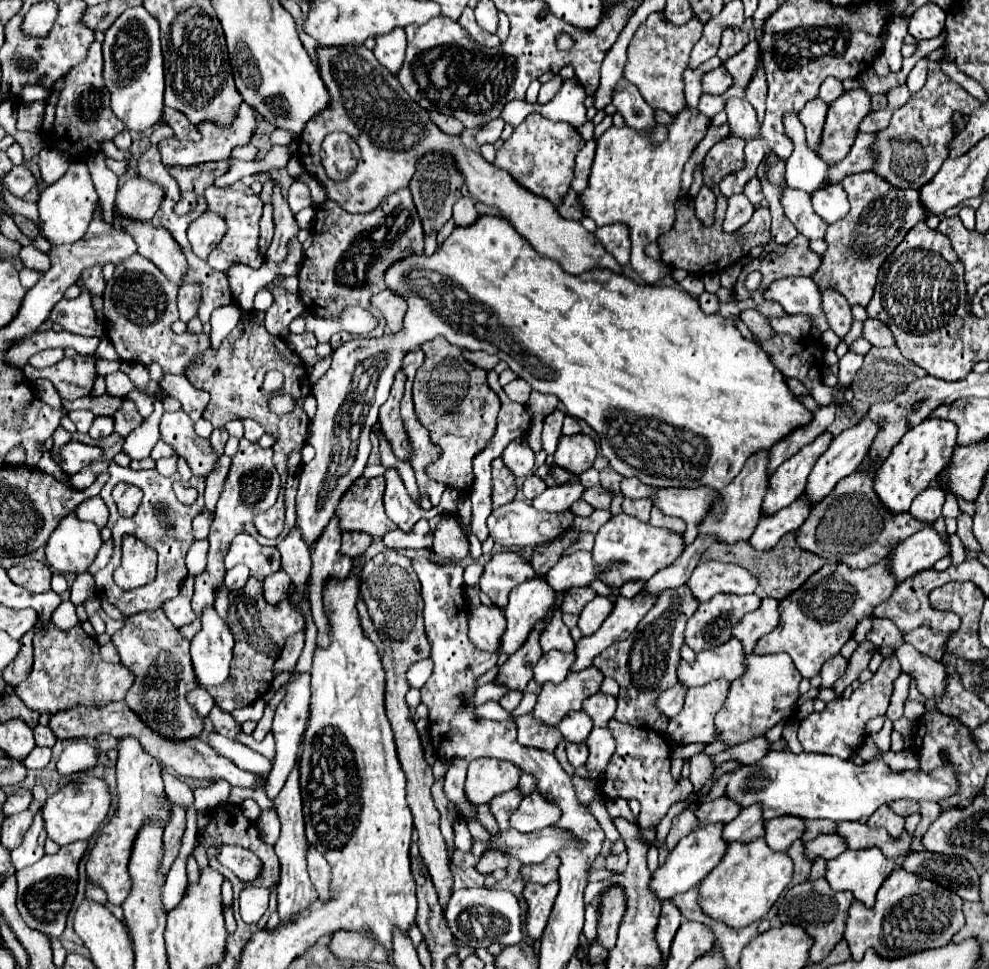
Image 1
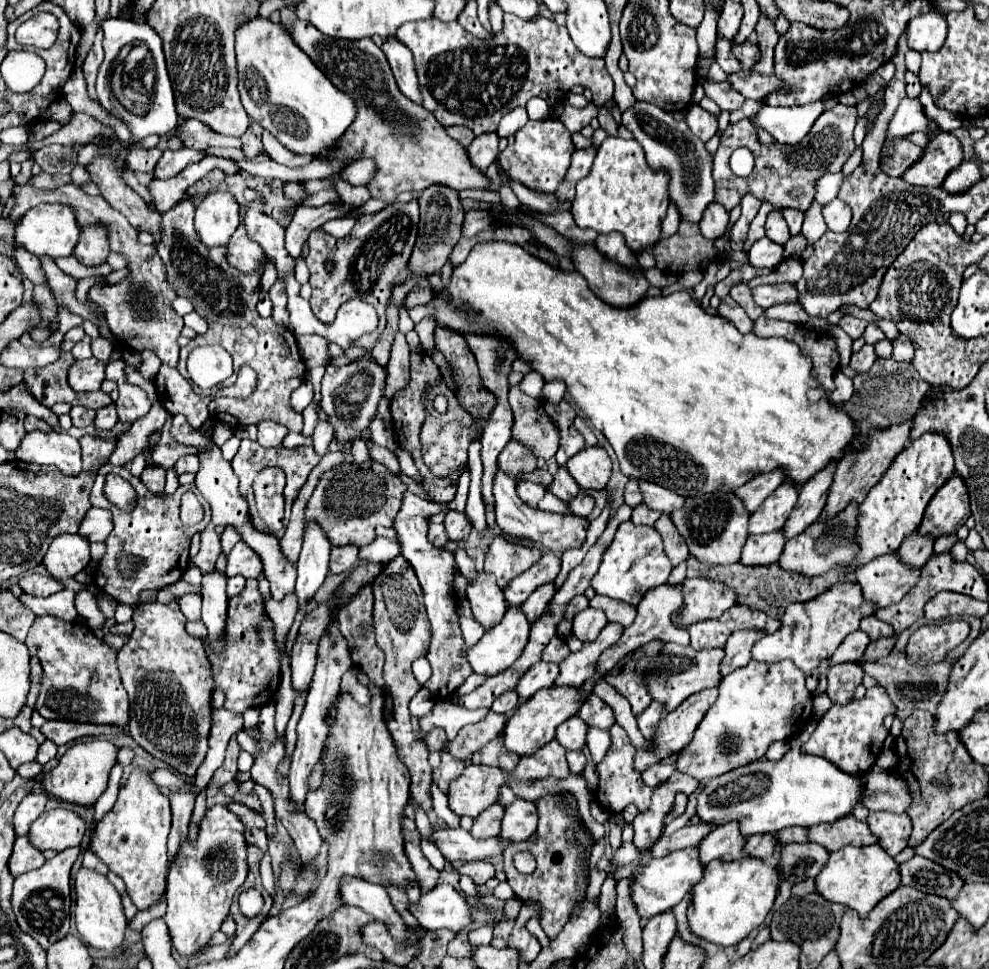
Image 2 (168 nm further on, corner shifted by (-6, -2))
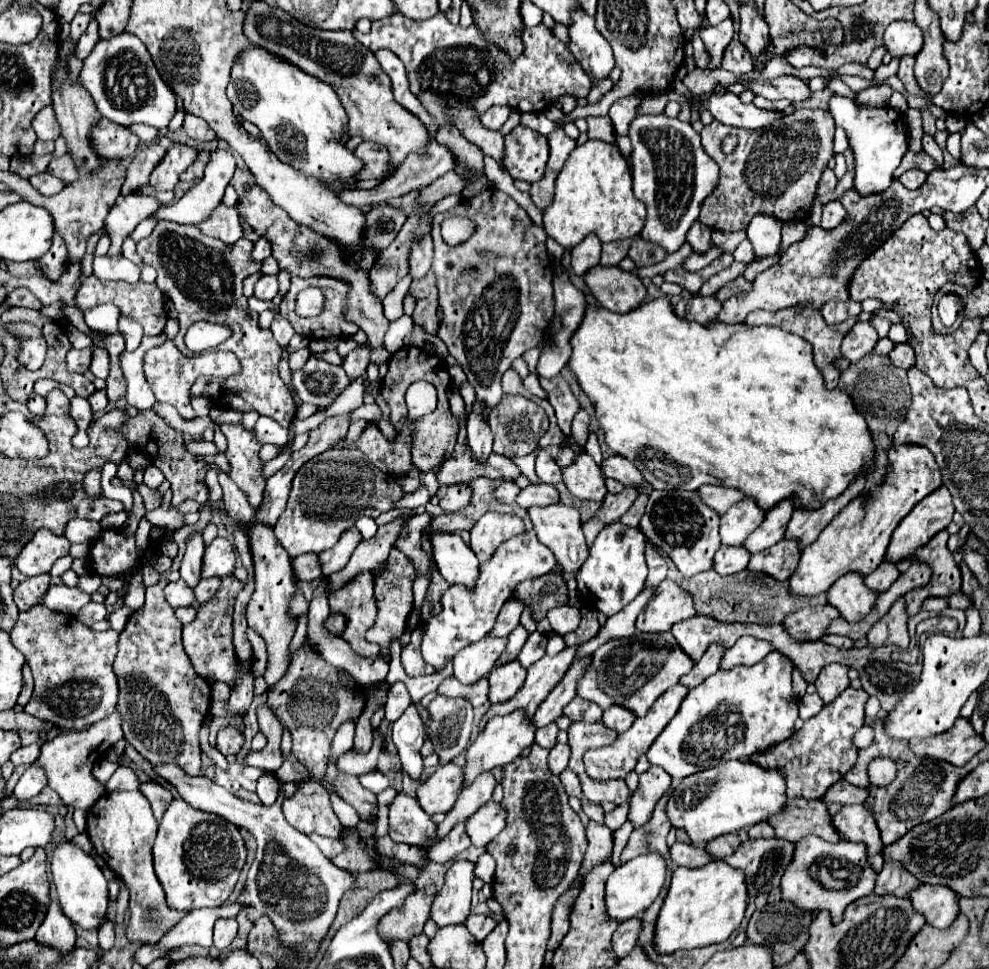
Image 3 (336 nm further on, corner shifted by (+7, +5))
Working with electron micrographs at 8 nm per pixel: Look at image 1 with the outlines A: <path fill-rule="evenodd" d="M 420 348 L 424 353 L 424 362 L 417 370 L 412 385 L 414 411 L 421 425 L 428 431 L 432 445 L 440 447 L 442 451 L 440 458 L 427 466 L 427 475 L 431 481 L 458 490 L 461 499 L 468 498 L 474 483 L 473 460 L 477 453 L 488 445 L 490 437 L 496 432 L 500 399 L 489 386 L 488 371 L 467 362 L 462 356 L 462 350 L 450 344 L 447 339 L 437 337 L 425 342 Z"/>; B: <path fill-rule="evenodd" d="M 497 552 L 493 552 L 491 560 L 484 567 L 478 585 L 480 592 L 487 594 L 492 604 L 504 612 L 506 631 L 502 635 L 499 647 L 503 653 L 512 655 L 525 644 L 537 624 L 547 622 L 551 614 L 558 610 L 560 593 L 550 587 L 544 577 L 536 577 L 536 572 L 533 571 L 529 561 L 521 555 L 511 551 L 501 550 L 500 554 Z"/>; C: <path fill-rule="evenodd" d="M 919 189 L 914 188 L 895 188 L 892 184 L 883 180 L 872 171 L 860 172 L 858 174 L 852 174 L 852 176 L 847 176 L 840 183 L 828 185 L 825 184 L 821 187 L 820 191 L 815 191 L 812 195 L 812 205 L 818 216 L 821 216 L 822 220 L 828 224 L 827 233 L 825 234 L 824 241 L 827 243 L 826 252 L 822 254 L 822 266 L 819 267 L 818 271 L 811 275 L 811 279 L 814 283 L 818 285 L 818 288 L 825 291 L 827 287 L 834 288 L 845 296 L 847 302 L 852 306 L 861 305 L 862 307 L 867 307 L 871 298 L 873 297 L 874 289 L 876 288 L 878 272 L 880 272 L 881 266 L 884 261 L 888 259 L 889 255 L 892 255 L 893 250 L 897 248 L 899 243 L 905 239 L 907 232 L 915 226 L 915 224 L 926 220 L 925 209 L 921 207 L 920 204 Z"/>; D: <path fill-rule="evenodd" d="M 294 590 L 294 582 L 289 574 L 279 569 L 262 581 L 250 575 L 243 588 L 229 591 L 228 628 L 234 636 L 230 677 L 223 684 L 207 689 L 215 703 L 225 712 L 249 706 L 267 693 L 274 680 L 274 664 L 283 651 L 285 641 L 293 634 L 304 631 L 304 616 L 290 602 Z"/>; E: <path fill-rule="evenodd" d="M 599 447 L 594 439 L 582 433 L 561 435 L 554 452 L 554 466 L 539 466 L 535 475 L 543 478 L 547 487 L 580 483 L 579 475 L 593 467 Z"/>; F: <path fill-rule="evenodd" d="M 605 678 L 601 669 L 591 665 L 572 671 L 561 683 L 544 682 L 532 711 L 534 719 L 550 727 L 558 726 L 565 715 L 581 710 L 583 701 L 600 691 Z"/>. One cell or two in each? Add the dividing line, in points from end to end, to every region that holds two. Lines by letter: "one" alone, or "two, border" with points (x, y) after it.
A: one
B: two, border (536, 577), (519, 583), (508, 594), (504, 609)
C: two, border (841, 183), (841, 187), (847, 194), (849, 208), (843, 217), (828, 225)
D: two, border (262, 581), (263, 596), (270, 603), (276, 603), (283, 599), (289, 600)
E: two, border (555, 465), (560, 465), (578, 475)
F: one

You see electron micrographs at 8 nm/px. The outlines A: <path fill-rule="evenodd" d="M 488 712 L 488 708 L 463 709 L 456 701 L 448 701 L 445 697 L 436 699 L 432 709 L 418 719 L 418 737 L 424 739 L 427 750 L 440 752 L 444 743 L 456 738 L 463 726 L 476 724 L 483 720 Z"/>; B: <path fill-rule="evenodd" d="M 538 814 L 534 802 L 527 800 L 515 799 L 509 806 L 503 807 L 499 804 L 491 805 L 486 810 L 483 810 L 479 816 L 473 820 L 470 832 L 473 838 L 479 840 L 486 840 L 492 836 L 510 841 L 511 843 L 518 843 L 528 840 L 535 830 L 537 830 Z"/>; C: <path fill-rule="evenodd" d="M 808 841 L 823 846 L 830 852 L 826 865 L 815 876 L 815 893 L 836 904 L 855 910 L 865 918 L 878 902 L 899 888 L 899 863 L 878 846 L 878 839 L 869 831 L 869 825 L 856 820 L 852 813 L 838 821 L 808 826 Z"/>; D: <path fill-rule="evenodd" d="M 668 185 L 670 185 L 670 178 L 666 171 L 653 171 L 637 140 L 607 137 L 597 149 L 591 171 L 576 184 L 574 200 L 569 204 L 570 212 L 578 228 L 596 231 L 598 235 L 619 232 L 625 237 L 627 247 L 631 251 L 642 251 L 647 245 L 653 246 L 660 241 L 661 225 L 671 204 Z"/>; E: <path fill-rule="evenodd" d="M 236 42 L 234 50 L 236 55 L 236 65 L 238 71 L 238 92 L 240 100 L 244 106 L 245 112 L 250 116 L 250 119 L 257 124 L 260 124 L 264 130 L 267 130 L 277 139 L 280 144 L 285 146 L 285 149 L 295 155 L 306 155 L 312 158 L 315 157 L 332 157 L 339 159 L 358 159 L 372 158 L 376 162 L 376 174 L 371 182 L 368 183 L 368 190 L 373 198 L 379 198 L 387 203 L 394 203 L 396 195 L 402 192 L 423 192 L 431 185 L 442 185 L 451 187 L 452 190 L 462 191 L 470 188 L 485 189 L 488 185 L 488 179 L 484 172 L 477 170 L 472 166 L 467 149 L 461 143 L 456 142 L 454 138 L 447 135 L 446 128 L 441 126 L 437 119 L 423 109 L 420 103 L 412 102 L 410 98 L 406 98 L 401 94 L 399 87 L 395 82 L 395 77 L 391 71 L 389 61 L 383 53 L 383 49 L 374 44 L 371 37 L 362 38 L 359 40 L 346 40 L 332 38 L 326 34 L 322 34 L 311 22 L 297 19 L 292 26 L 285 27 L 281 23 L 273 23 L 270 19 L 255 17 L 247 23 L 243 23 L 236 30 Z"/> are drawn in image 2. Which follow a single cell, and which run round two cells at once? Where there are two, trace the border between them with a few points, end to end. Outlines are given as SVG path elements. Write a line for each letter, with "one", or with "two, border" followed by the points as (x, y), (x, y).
A: two, border (423, 738), (434, 727), (440, 727), (446, 733), (448, 739)
B: two, border (504, 807), (500, 821), (498, 835)
C: two, border (877, 843), (860, 846), (845, 845), (841, 849), (830, 852)
D: one
E: two, border (286, 28), (292, 41), (338, 89), (351, 98), (355, 105), (354, 120), (325, 155)

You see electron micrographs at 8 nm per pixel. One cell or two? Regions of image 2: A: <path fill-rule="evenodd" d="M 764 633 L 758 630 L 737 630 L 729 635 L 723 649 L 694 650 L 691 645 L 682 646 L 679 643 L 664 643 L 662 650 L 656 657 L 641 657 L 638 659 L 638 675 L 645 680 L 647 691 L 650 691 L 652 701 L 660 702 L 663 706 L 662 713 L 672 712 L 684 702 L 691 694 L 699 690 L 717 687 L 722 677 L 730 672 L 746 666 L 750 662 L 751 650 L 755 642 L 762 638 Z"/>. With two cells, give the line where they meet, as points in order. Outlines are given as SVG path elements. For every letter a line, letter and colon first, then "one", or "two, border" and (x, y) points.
A: two, border (723, 649), (722, 659), (719, 664), (719, 672), (722, 676)

